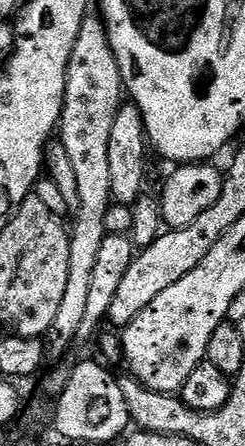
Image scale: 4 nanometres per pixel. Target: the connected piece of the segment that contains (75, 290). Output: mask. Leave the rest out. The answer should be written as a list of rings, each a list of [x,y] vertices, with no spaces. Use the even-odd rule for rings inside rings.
[[[88,16],[81,24],[77,44],[73,44],[73,56],[69,56],[63,114],[59,117],[57,127],[58,141],[65,148],[65,156],[69,156],[69,164],[73,164],[79,209],[73,214],[75,227],[72,225],[69,230],[69,281],[65,287],[65,297],[61,299],[57,316],[45,335],[46,353],[55,357],[55,360],[62,359],[59,357],[67,349],[72,349],[77,328],[81,320],[85,320],[93,263],[97,260],[97,251],[101,249],[101,240],[109,233],[107,213],[113,207],[109,188],[109,132],[113,132],[113,120],[124,98],[121,72],[109,44],[107,25],[103,23],[102,17]]]

